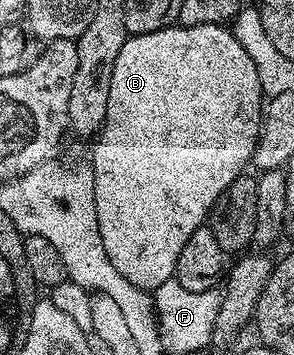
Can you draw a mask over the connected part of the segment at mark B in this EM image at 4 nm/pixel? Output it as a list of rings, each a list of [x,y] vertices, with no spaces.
[[[175,23],[160,31],[127,36],[124,47],[120,47],[120,55],[116,55],[116,63],[112,67],[112,87],[108,91],[108,115],[93,142],[95,145],[92,168],[95,177],[96,214],[99,216],[104,250],[116,270],[120,271],[124,279],[128,279],[128,283],[140,289],[153,291],[160,287],[160,283],[173,278],[176,259],[180,259],[180,251],[184,248],[184,243],[188,243],[192,231],[203,228],[207,224],[210,209],[216,203],[216,199],[220,199],[224,190],[247,172],[254,156],[256,143],[262,135],[263,116],[264,94],[260,87],[260,75],[256,75],[256,63],[252,63],[248,51],[240,47],[233,32],[225,24],[183,25]]]

